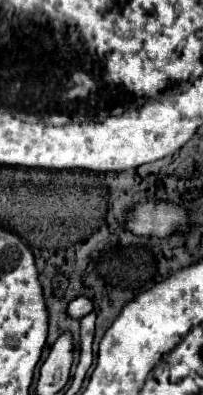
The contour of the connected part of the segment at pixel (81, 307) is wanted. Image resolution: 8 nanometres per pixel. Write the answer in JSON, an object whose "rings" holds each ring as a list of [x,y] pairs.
{"rings":[[[77,297],[77,299],[73,299],[69,303],[69,315],[73,319],[81,319],[81,317],[85,317],[91,311],[93,311],[93,301],[89,297]]]}

